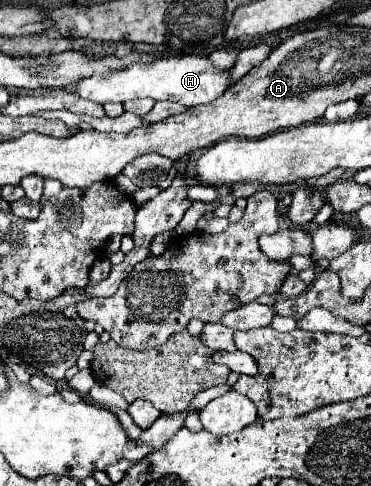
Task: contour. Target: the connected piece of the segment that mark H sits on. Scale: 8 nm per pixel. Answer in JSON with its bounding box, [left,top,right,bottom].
[76,56,230,106]

